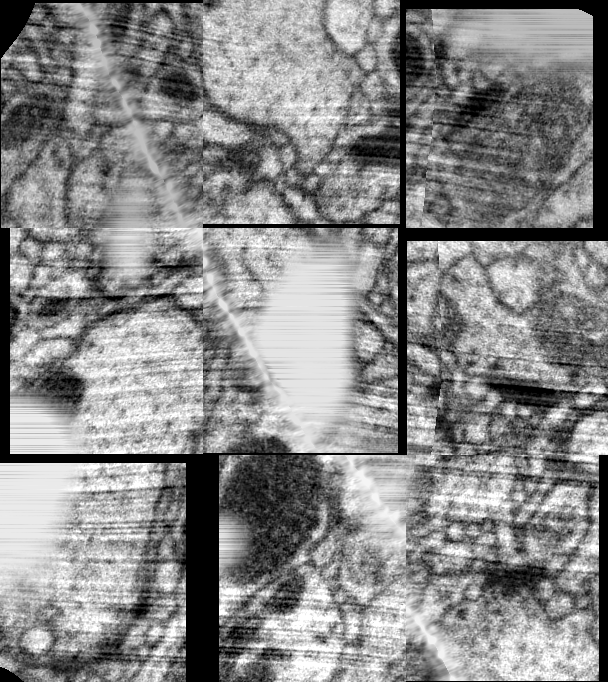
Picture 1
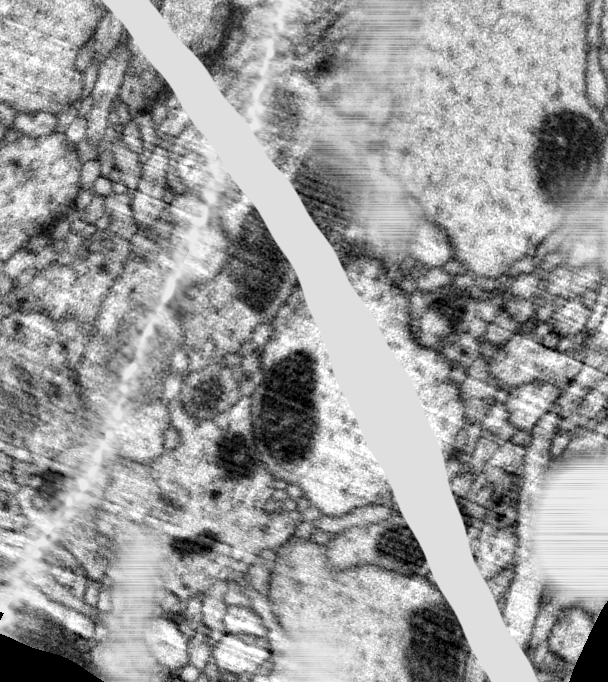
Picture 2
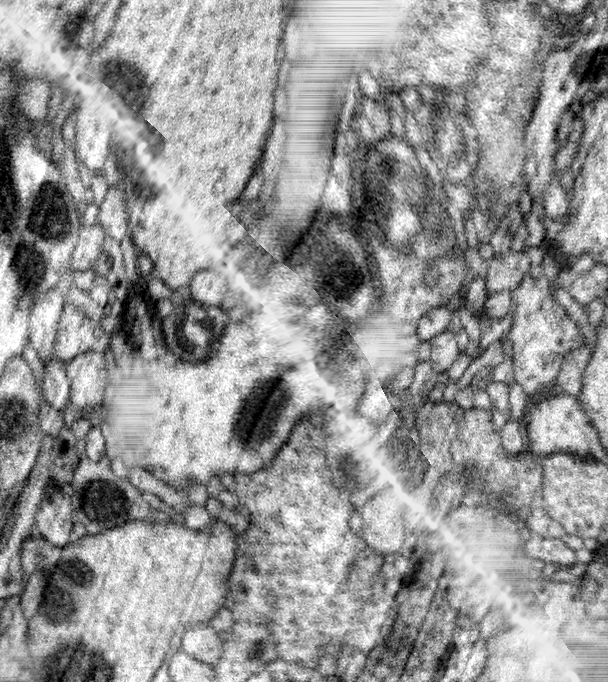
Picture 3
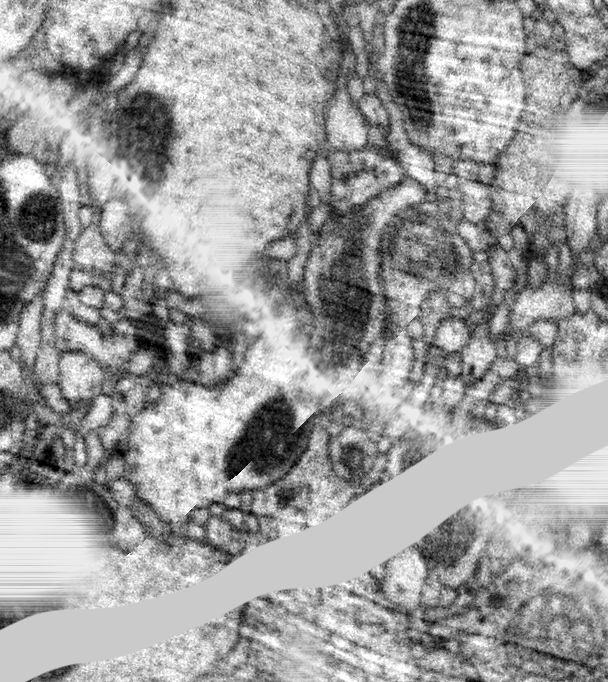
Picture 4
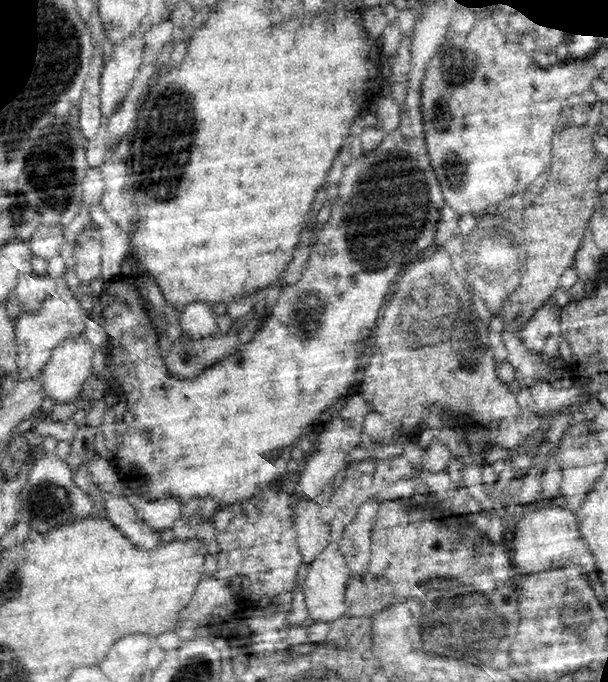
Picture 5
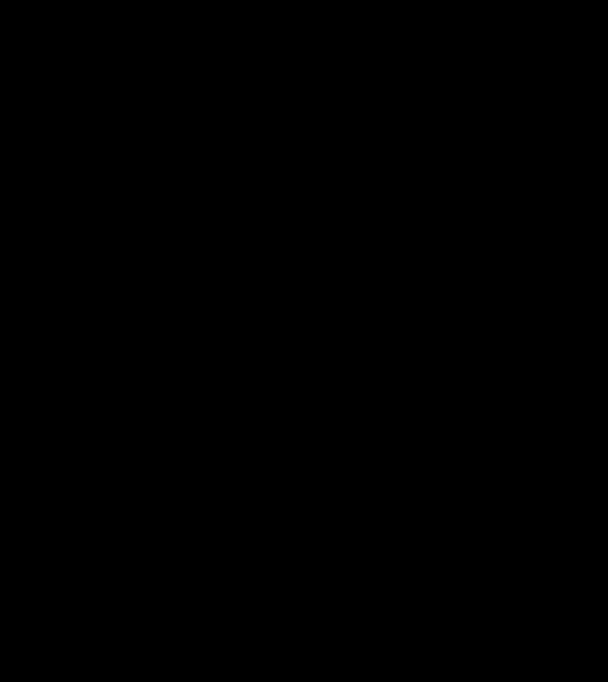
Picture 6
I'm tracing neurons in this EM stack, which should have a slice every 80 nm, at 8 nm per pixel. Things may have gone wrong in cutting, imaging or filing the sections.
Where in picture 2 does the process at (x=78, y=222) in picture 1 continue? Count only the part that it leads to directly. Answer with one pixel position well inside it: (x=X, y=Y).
(x=528, y=404)

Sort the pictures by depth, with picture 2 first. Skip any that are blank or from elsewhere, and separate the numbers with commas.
2, 4, 3, 5, 1

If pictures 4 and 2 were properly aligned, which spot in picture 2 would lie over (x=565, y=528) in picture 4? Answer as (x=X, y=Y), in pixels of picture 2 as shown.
(x=19, y=284)

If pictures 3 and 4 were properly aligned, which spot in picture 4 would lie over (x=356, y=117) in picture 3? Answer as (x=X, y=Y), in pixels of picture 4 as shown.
(x=401, y=190)

